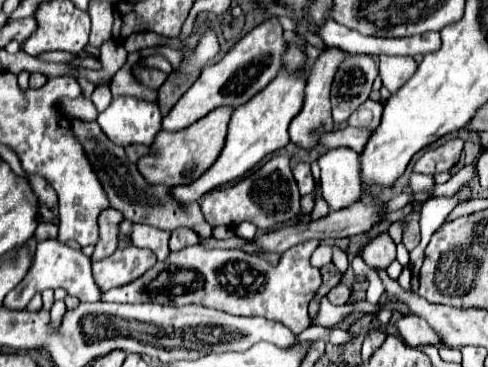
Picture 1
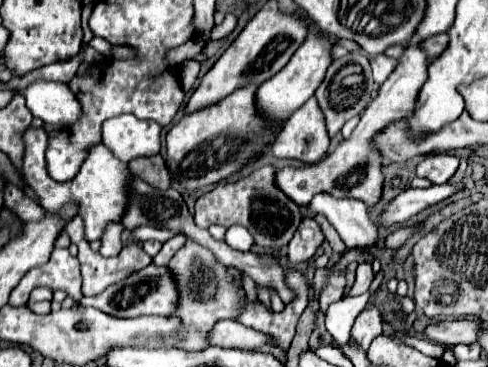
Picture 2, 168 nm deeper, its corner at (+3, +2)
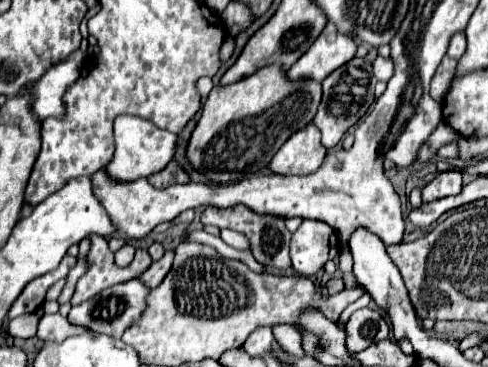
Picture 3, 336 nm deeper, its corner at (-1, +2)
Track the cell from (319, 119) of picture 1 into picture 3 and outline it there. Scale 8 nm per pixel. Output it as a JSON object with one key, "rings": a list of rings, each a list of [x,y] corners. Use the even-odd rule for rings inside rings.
{"rings":[[[308,123],[302,131],[290,135],[290,139],[278,149],[270,161],[270,169],[280,175],[308,175],[314,173],[326,157],[318,127]]]}

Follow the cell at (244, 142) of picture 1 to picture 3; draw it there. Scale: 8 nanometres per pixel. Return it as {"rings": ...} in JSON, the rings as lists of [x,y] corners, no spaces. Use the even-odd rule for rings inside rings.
{"rings":[[[328,23],[312,47],[288,69],[288,79],[312,79],[322,83],[326,75],[336,71],[340,65],[348,63],[356,53],[356,43],[352,37],[336,31],[334,23]]]}

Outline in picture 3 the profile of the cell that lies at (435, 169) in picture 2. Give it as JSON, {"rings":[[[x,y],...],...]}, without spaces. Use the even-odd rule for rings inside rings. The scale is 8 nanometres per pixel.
{"rings":[[[442,171],[424,185],[422,201],[434,201],[440,197],[456,195],[460,189],[462,189],[462,173],[460,171]]]}

